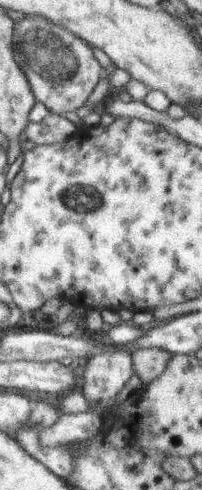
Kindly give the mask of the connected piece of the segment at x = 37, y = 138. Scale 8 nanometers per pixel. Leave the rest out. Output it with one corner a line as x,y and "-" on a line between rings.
48,113
40,122
29,123
24,130
28,145
48,145
64,142
69,136
80,131
62,115

